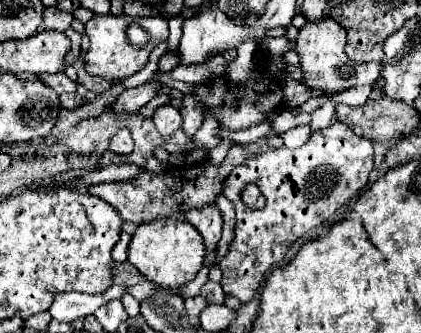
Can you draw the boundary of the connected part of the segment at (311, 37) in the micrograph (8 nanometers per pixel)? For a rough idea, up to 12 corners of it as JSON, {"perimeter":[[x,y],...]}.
{"perimeter":[[333,17],[307,21],[295,51],[323,93],[373,85],[381,63],[353,63]]}

